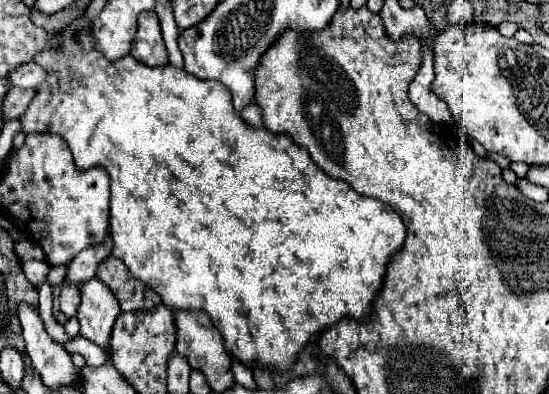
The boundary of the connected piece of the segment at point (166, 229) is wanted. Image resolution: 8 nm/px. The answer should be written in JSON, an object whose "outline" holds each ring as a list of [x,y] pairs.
{"outline":[[[80,16],[78,22],[72,22],[68,30],[60,32],[60,48],[56,52],[48,50],[46,54],[38,54],[34,58],[40,66],[48,70],[48,78],[44,84],[38,86],[38,96],[34,102],[30,102],[28,110],[22,120],[22,132],[50,132],[62,136],[74,156],[74,162],[80,170],[90,166],[104,166],[110,174],[110,236],[114,240],[112,254],[120,258],[130,274],[144,282],[150,290],[160,294],[162,304],[170,310],[204,310],[214,326],[224,336],[224,346],[228,354],[238,358],[248,368],[266,368],[274,372],[288,372],[294,368],[300,352],[310,342],[314,334],[324,332],[326,328],[334,326],[342,318],[352,320],[364,320],[370,316],[374,298],[382,290],[386,268],[390,258],[404,248],[406,240],[406,226],[390,206],[386,206],[382,200],[374,200],[370,196],[362,196],[356,190],[352,190],[346,182],[326,176],[312,160],[304,146],[298,146],[292,142],[286,134],[272,134],[266,128],[252,128],[248,126],[238,112],[234,110],[230,102],[230,92],[214,80],[198,80],[192,74],[186,74],[184,70],[174,70],[172,66],[160,66],[160,68],[148,68],[140,62],[134,62],[134,58],[126,56],[118,62],[108,62],[94,50],[92,32],[86,16]]]}

